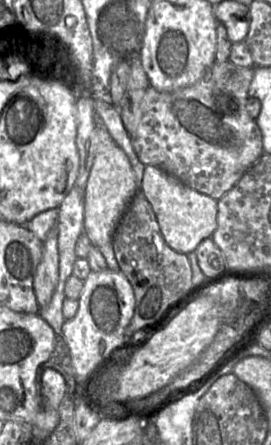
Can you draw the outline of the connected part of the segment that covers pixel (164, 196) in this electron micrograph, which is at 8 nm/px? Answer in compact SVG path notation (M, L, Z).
M152 165L145 166L141 191L152 206L165 242L174 251L187 255L194 252L204 239L212 237L217 228L218 200L192 189L178 178Z

